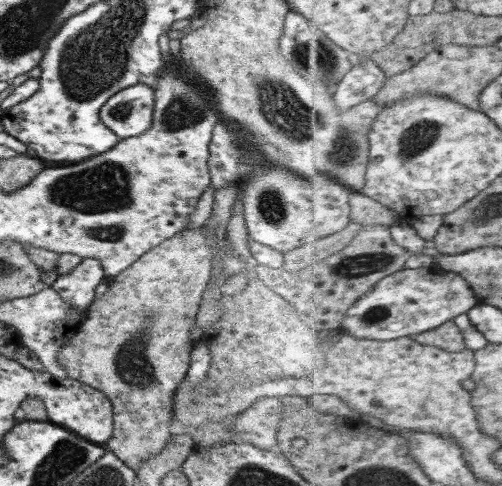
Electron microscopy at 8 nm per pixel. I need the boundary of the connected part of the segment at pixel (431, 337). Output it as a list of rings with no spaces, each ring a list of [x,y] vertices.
[[[455,320],[449,321],[432,331],[417,334],[414,338],[424,345],[436,346],[450,350],[452,353],[460,353],[468,349],[465,333]]]

